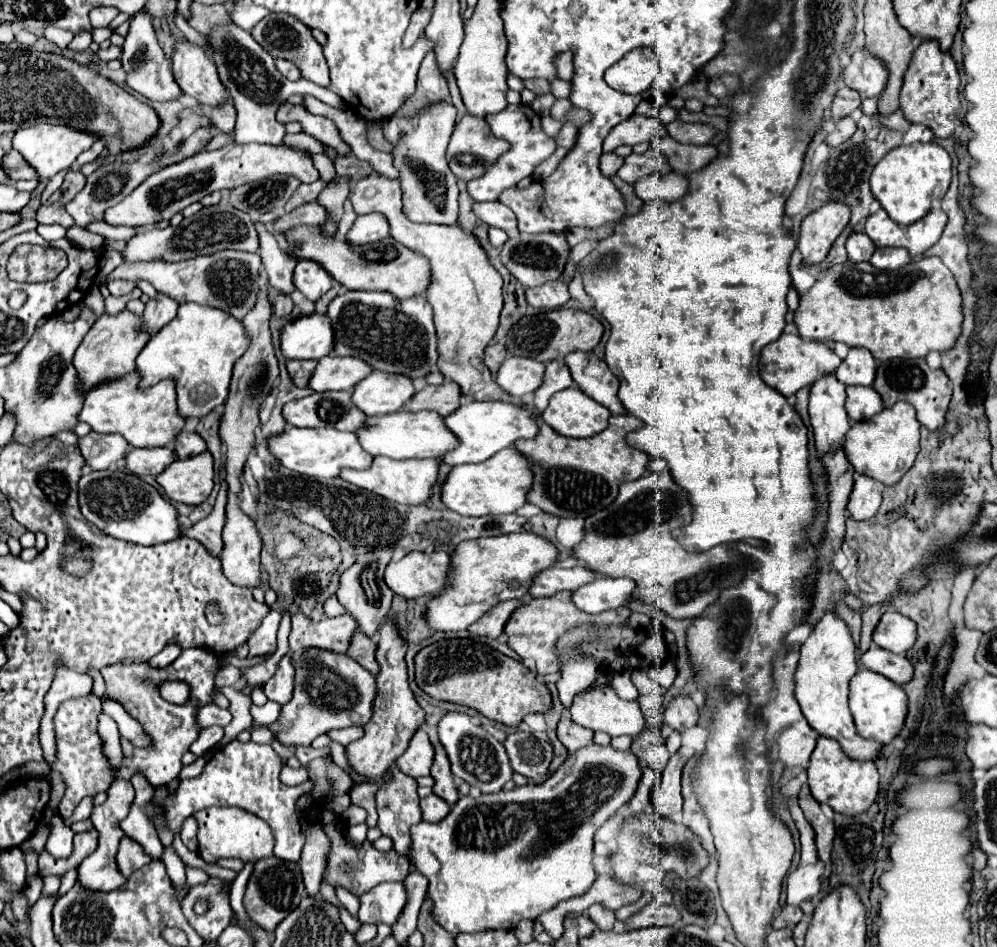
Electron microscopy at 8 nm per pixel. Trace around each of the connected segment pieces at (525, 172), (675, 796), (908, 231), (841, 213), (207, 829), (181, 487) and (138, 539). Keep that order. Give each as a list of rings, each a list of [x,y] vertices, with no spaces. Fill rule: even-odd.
[[[528,88],[522,90],[522,104],[518,106],[512,106],[508,104],[502,112],[496,112],[496,114],[487,115],[484,120],[490,126],[490,130],[500,140],[506,140],[510,144],[508,152],[504,152],[502,156],[498,156],[486,170],[480,178],[474,178],[470,180],[466,186],[468,186],[468,194],[476,200],[476,202],[482,202],[482,200],[498,200],[500,192],[504,192],[504,188],[510,188],[510,186],[516,186],[522,178],[530,176],[534,166],[538,162],[546,160],[552,152],[554,152],[554,140],[550,136],[544,134],[542,126],[540,126],[540,116],[536,112],[532,112],[530,104],[532,98],[536,98],[534,92],[530,92]]]
[[[680,748],[674,756],[670,756],[670,762],[662,774],[662,782],[656,786],[656,790],[652,794],[652,804],[658,812],[658,816],[662,816],[662,818],[682,812],[680,776],[682,776],[682,768],[690,756],[694,756],[694,752],[690,748]]]
[[[880,208],[876,214],[868,216],[866,234],[876,246],[904,246],[908,248],[910,256],[918,256],[938,242],[946,220],[948,216],[944,210],[932,208],[924,218],[916,220],[914,224],[900,226],[886,214],[886,210]]]
[[[824,204],[804,218],[798,238],[798,250],[804,266],[816,266],[828,256],[834,240],[842,234],[848,220],[850,214],[844,204]]]
[[[206,808],[196,812],[194,818],[198,822],[198,854],[206,862],[216,862],[220,858],[258,862],[274,855],[274,837],[268,824],[241,808]]]
[[[202,452],[188,460],[174,460],[156,480],[170,500],[198,506],[214,488],[214,458]]]
[[[120,470],[84,474],[80,478],[80,508],[88,522],[98,526],[108,536],[126,542],[152,546],[172,542],[182,536],[178,510],[172,506],[172,502],[138,476],[126,472],[120,474]]]

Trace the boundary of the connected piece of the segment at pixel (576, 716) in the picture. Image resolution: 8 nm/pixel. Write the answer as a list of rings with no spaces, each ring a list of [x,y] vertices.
[[[600,686],[600,688],[588,688],[586,692],[582,692],[580,696],[576,696],[572,708],[570,708],[570,716],[576,724],[590,728],[590,730],[600,730],[606,732],[610,736],[638,736],[644,730],[644,716],[642,710],[638,706],[638,702],[626,702],[620,700],[616,696],[616,692],[610,686]]]

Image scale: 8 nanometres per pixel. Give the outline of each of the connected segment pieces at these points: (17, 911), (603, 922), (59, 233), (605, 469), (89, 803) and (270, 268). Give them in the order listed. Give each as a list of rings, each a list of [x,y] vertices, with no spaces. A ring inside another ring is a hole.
[[[16,892],[10,900],[10,906],[12,906],[12,914],[14,914],[14,920],[26,920],[26,912],[28,912],[28,900],[24,898],[24,892]]]
[[[592,906],[592,908],[588,908],[588,916],[590,916],[590,920],[600,928],[600,930],[612,930],[612,926],[614,926],[614,922],[616,922],[616,916],[614,916],[614,912],[608,912],[606,908],[600,908],[600,906]]]
[[[38,224],[36,232],[38,232],[44,240],[48,240],[48,242],[54,242],[54,240],[60,240],[60,238],[66,236],[66,228],[62,228],[62,226],[54,226],[54,224],[52,224],[52,226]]]
[[[632,414],[612,416],[610,426],[600,432],[600,436],[592,436],[592,440],[568,440],[564,436],[556,436],[556,432],[552,432],[552,428],[548,428],[540,416],[538,420],[538,436],[532,440],[518,440],[516,448],[524,456],[538,460],[528,502],[536,504],[540,510],[558,518],[588,518],[590,514],[608,508],[616,500],[622,482],[638,480],[646,474],[650,454],[632,448],[626,442],[628,432],[644,426],[640,418]]]
[[[93,796],[85,797],[76,807],[72,816],[64,820],[64,823],[70,827],[74,822],[90,818],[93,807]]]
[[[257,223],[257,230],[262,248],[262,264],[268,272],[270,284],[280,294],[292,294],[296,290],[292,284],[292,272],[298,260],[286,252],[286,244],[280,234],[272,234],[268,226],[260,223]]]

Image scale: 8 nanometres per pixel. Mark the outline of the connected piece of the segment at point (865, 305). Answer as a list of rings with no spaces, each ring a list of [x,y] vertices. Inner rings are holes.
[[[932,256],[932,258],[922,258],[920,262],[916,264],[906,264],[904,268],[900,270],[878,270],[874,268],[870,262],[860,262],[860,264],[854,264],[854,262],[844,262],[844,264],[834,264],[830,266],[828,270],[822,272],[822,278],[816,280],[816,284],[812,286],[812,290],[808,294],[802,294],[800,296],[800,306],[796,310],[796,326],[800,330],[800,336],[804,340],[822,340],[822,342],[844,342],[848,344],[850,348],[866,348],[872,352],[872,356],[876,356],[878,362],[888,362],[892,358],[902,358],[902,360],[908,360],[908,358],[924,358],[928,352],[936,350],[936,352],[948,352],[954,348],[956,340],[960,338],[960,332],[962,332],[962,294],[960,294],[960,288],[952,276],[952,272],[942,264],[940,258]]]

